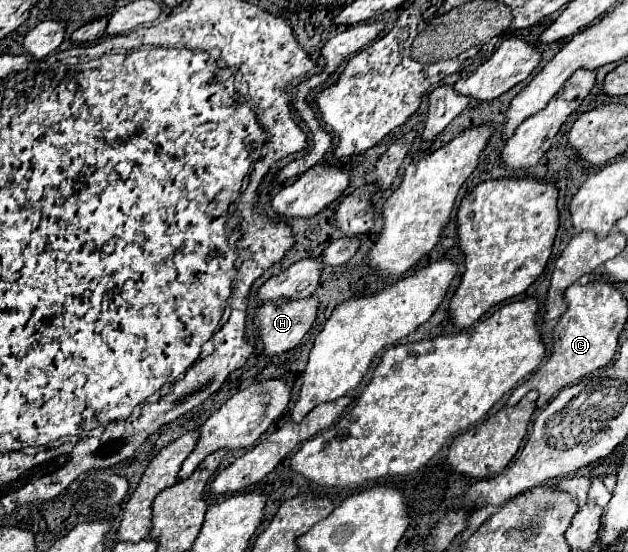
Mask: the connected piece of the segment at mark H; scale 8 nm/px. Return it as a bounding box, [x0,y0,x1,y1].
[255,295,319,357]

